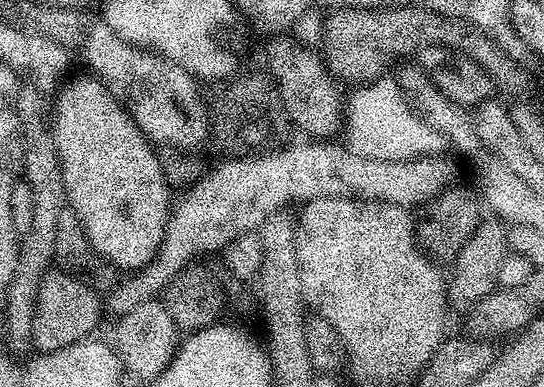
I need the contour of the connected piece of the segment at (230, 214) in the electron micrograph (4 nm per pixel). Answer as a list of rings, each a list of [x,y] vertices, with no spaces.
[[[301,140],[298,146],[286,145],[272,152],[261,152],[256,156],[237,156],[232,160],[225,160],[222,166],[217,166],[213,171],[199,178],[189,189],[189,195],[181,203],[172,207],[169,223],[165,226],[165,241],[161,243],[157,257],[140,271],[136,276],[120,283],[112,291],[107,306],[117,310],[118,315],[126,314],[133,310],[141,302],[150,301],[154,296],[160,295],[168,286],[170,280],[180,270],[194,261],[196,254],[209,254],[212,250],[224,251],[226,247],[234,243],[237,238],[261,228],[269,218],[282,213],[292,202],[304,204],[314,202],[320,198],[356,198],[362,202],[390,202],[396,206],[414,208],[424,207],[433,199],[440,196],[444,190],[454,185],[453,162],[446,156],[422,156],[410,158],[408,162],[403,160],[375,160],[355,156],[344,145],[326,144],[321,140]]]

